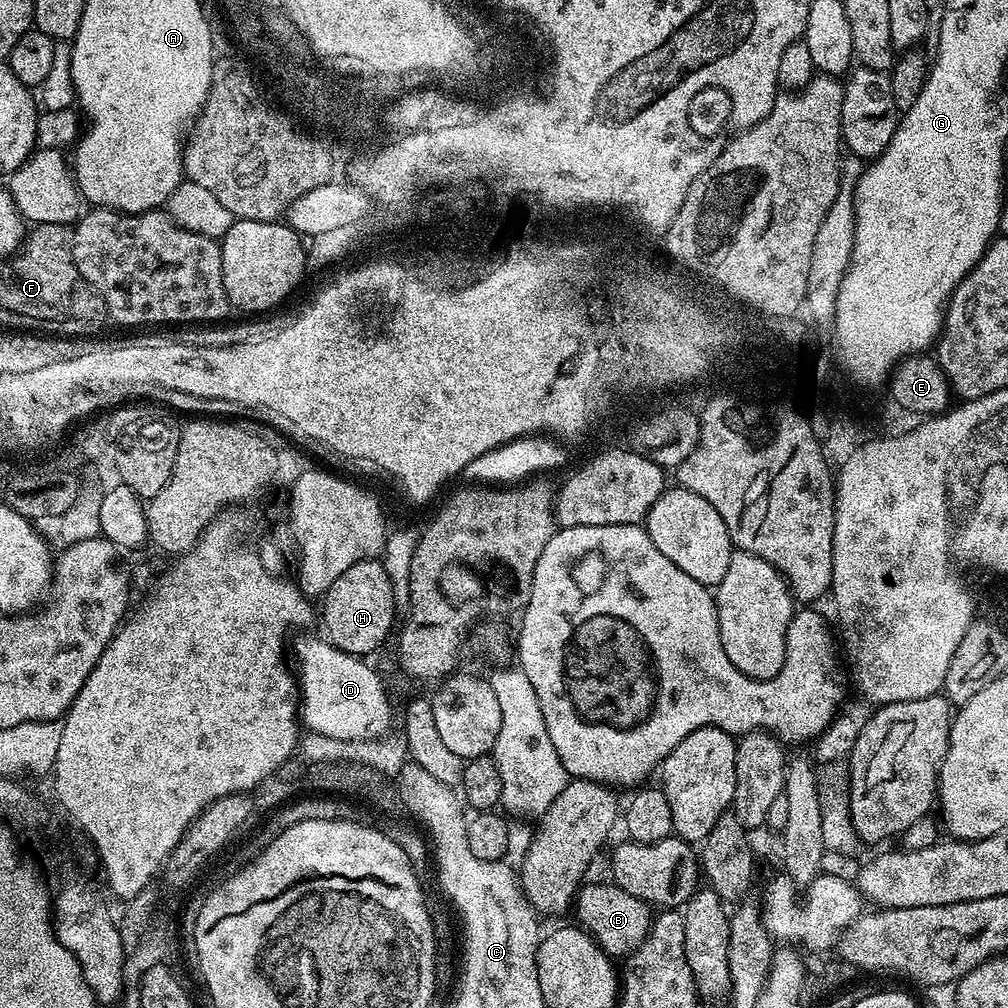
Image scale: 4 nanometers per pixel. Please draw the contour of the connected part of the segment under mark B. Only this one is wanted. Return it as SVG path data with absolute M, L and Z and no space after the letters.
M615 882L608 884L585 883L576 894L574 913L584 931L591 934L606 955L613 958L627 958L642 946L648 937L654 919L653 909L642 898L634 898L634 894L626 894Z

